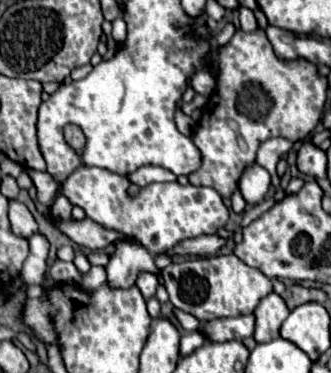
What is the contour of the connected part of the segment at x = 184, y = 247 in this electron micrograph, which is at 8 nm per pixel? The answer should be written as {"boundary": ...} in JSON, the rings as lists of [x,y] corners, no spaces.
{"boundary":[[[216,234],[212,236],[198,236],[192,240],[182,240],[174,248],[170,248],[166,254],[168,256],[214,256],[220,248],[224,246],[224,240],[218,238]]]}

